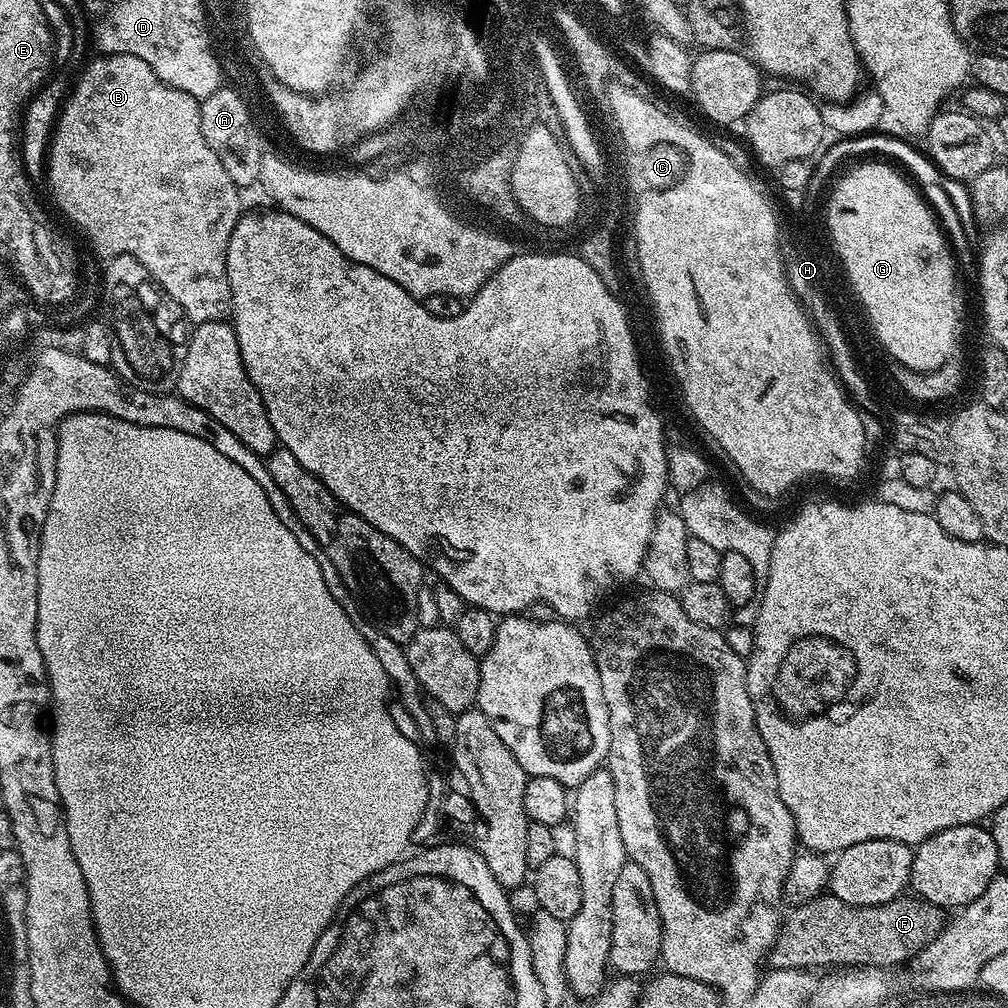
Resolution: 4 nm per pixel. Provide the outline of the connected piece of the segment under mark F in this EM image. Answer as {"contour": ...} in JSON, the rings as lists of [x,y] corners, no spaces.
{"contour":[[[823,894],[821,896],[816,896],[813,900],[806,901],[804,904],[797,904],[791,909],[792,913],[790,913],[789,916],[787,913],[786,919],[781,923],[780,932],[776,936],[774,946],[768,951],[767,959],[771,961],[783,958],[781,961],[786,963],[787,967],[801,970],[813,970],[812,968],[824,968],[823,970],[828,970],[833,966],[865,966],[868,968],[895,969],[897,966],[907,965],[909,961],[911,961],[913,957],[918,956],[921,950],[930,942],[934,942],[934,938],[940,936],[940,932],[943,930],[946,923],[946,912],[945,909],[940,908],[937,904],[931,904],[928,900],[919,898],[911,898],[912,900],[906,899],[907,898],[899,898],[882,905],[848,905],[834,895]]]}

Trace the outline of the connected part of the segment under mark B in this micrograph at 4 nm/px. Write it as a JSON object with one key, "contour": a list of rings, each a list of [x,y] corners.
{"contour":[[[100,54],[97,57],[97,60],[92,60],[85,66],[84,73],[80,77],[75,77],[59,116],[56,117],[56,126],[52,130],[52,139],[48,146],[46,184],[52,187],[52,196],[56,199],[57,206],[88,235],[89,242],[104,255],[104,258],[122,254],[138,258],[138,262],[146,266],[148,275],[155,280],[157,288],[184,312],[185,320],[193,325],[228,320],[232,314],[232,295],[226,274],[226,250],[230,246],[230,234],[234,234],[234,226],[242,215],[242,207],[240,208],[242,192],[230,180],[218,155],[202,136],[202,123],[199,117],[201,101],[162,82],[158,74],[154,74],[154,70],[150,70],[150,66],[142,62],[142,58],[134,58],[134,54],[121,56]]]}

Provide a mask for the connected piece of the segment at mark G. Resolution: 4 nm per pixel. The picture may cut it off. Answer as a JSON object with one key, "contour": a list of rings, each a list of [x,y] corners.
{"contour":[[[860,162],[856,165],[857,168],[852,168],[848,173],[845,174],[844,177],[841,178],[840,181],[837,182],[836,185],[831,185],[830,191],[832,193],[826,196],[827,202],[831,205],[831,226],[832,233],[835,233],[836,244],[839,245],[840,252],[843,253],[844,260],[847,260],[848,270],[851,272],[852,280],[855,281],[856,289],[859,289],[860,296],[863,296],[863,300],[866,304],[868,304],[868,311],[871,312],[872,320],[875,320],[876,328],[879,329],[880,337],[882,340],[880,341],[881,347],[885,349],[889,356],[891,356],[898,363],[903,364],[908,368],[913,368],[914,371],[933,371],[936,367],[942,366],[949,359],[954,356],[954,353],[957,351],[956,348],[956,264],[957,261],[954,259],[954,253],[950,247],[950,241],[947,236],[944,235],[944,229],[940,227],[939,220],[936,219],[931,208],[928,207],[923,195],[914,187],[913,181],[911,179],[903,180],[902,177],[899,176],[898,173],[895,172],[894,169],[891,168],[893,165],[891,163],[888,164],[862,164],[866,162]]]}

